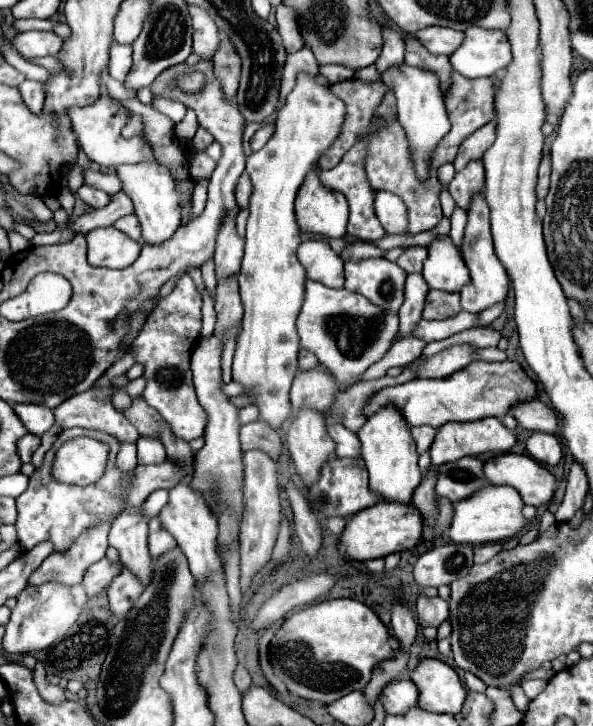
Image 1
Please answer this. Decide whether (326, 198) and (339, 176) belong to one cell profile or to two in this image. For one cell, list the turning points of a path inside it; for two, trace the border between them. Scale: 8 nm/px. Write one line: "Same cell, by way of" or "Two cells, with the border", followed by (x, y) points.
Two cells, with the border (321, 170), (320, 179), (323, 181), (323, 184), (333, 190), (341, 191), (348, 200), (350, 212), (346, 233)

